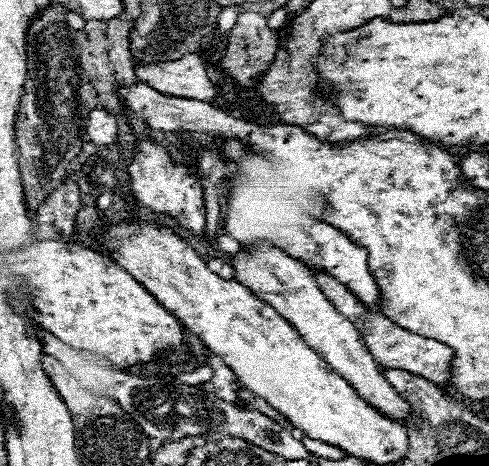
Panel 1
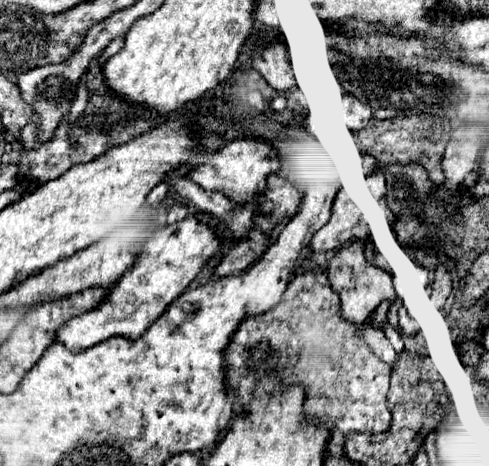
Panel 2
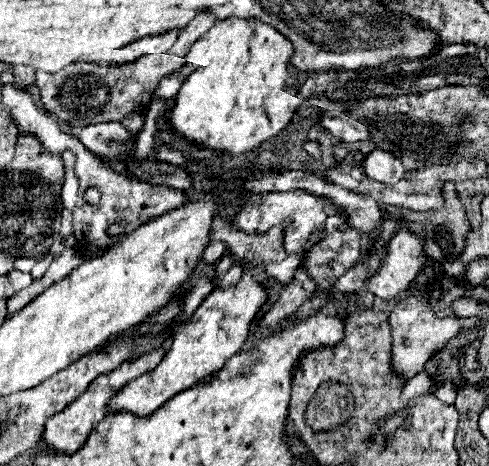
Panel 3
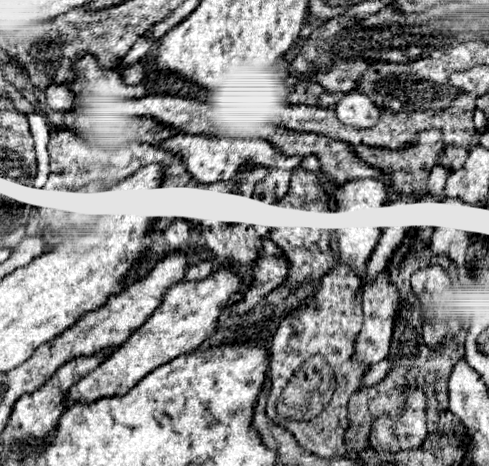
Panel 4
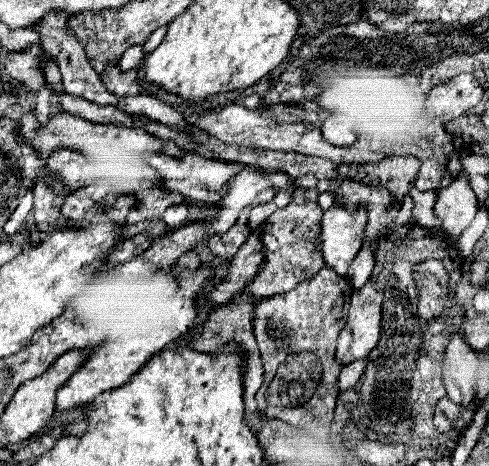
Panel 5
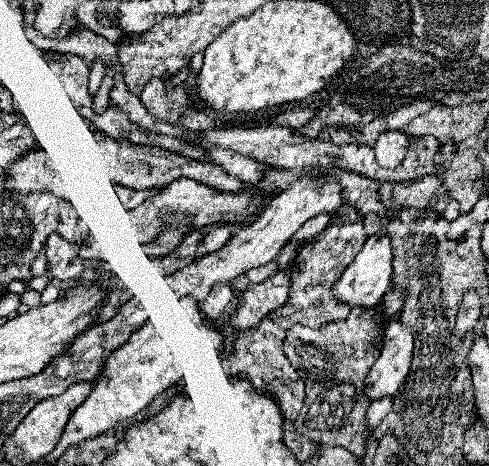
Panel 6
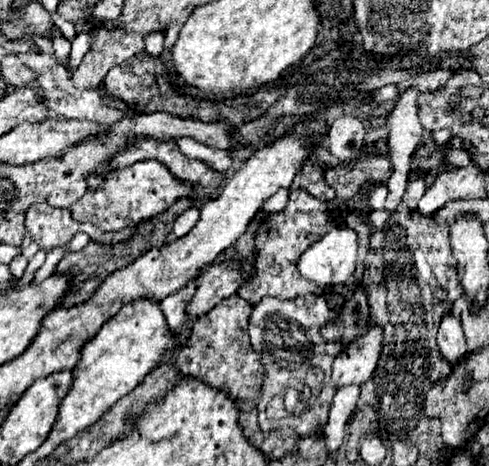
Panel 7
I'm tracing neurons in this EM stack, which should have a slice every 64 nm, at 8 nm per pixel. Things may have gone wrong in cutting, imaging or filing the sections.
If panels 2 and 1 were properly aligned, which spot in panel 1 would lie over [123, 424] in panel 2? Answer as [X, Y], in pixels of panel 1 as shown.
[450, 234]

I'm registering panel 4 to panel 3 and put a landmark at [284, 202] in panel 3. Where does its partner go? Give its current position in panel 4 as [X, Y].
[248, 152]

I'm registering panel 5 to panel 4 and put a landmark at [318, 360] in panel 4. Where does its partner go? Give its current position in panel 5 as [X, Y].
[304, 353]

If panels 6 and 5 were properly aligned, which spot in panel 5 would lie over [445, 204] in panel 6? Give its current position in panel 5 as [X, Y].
[401, 178]

